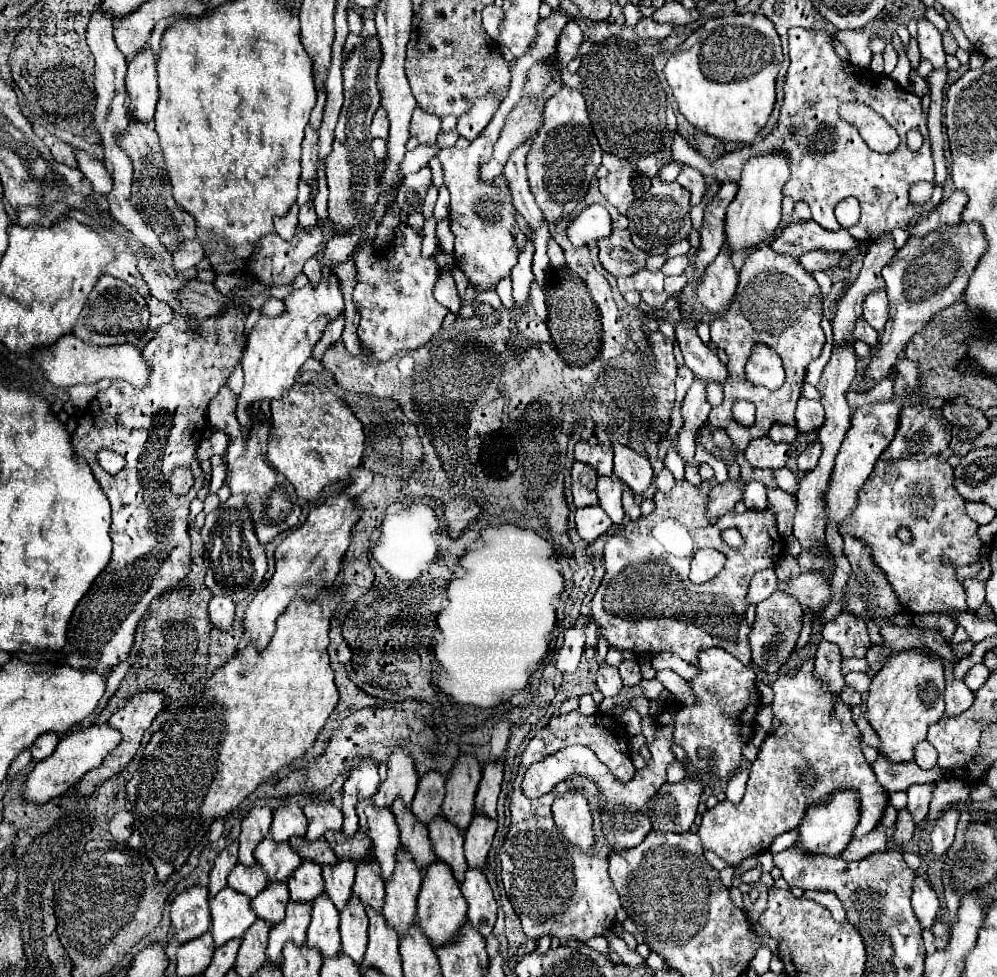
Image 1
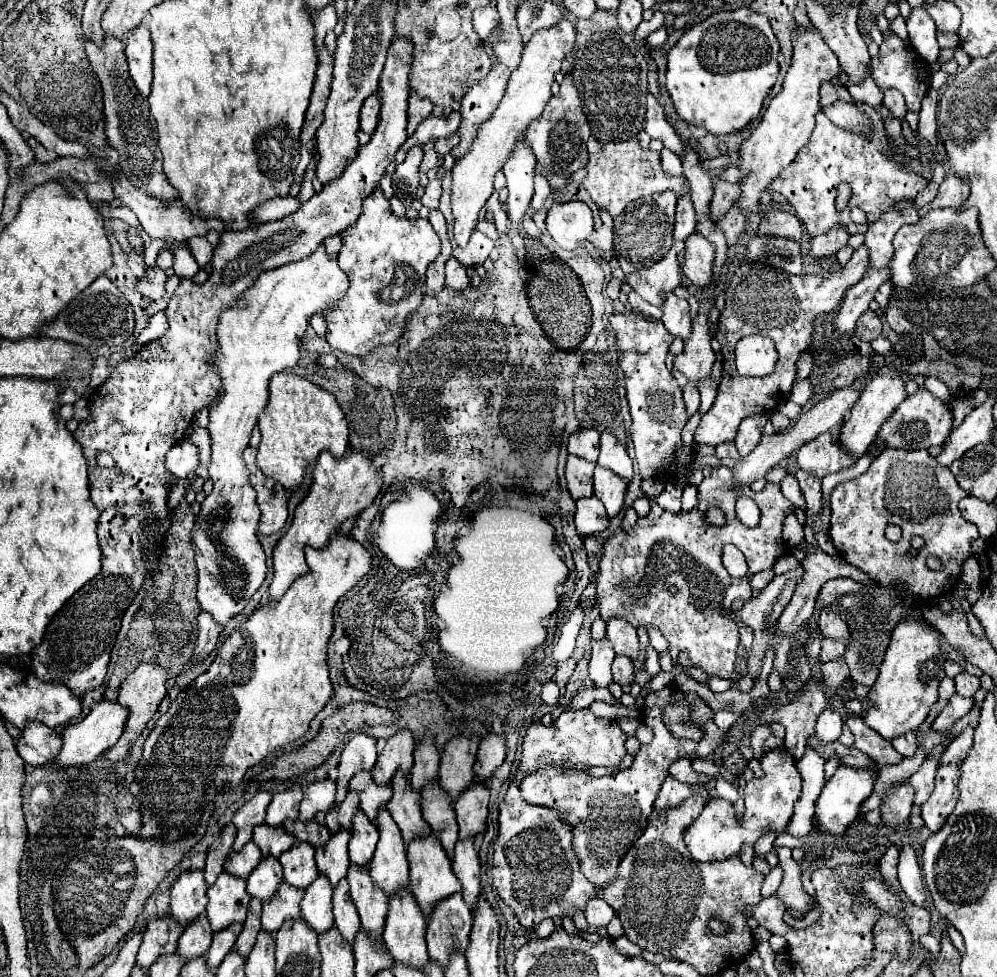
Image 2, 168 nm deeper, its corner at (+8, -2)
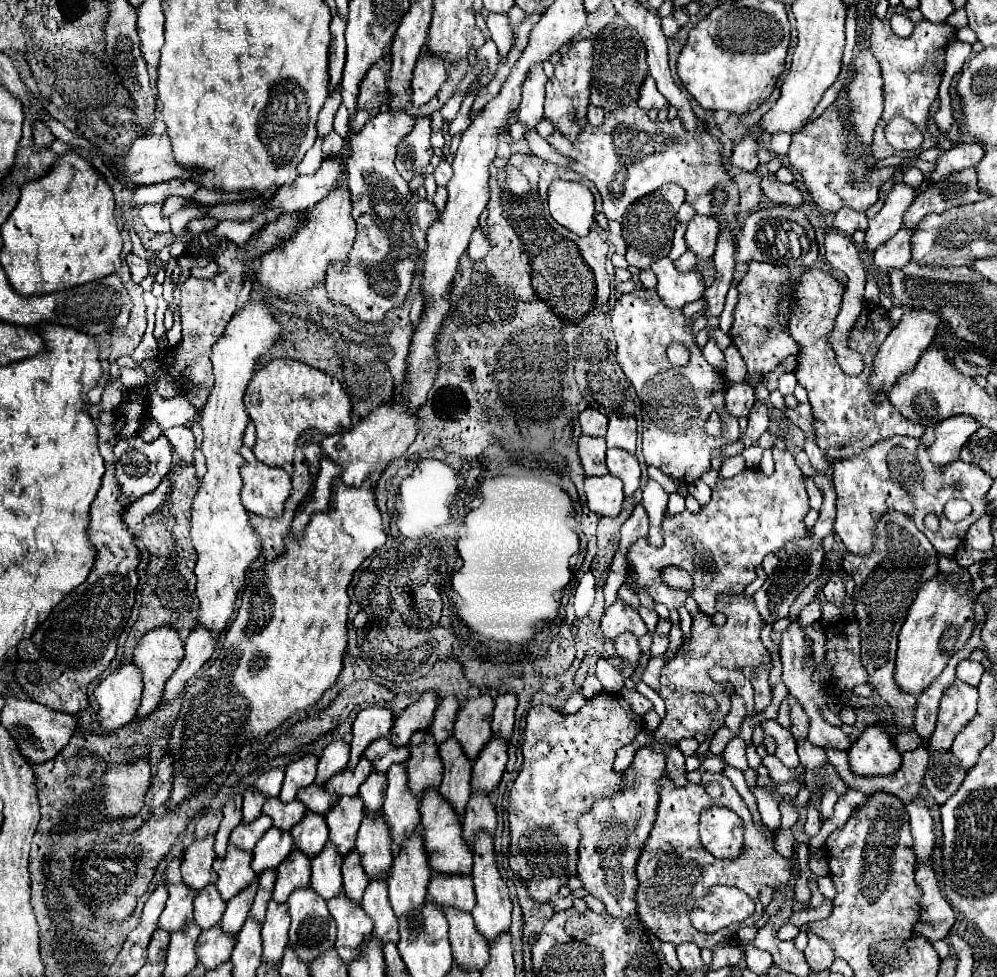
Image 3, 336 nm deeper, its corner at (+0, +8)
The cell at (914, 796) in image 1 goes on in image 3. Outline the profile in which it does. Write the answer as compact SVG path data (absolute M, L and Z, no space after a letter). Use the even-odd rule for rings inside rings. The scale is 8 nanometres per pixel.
M959 679L943 693L937 727L931 735L931 751L947 751L951 747L955 735L975 715L977 697L977 689Z

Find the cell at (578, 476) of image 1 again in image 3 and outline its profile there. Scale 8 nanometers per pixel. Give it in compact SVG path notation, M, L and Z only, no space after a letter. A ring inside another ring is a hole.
M581 435L579 439L579 457L585 469L585 475L605 475L605 439L603 437L587 437Z

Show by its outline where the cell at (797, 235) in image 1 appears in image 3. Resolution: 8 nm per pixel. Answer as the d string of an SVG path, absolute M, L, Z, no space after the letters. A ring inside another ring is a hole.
M763 175L761 177L761 189L775 205L799 207L803 203L803 191L797 185L779 183L773 175Z

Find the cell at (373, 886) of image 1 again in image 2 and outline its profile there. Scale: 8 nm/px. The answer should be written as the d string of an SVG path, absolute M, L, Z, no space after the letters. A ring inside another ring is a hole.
M359 809L357 817L353 819L353 833L351 833L351 841L349 841L351 863L357 867L367 867L369 861L373 859L377 841L379 841L377 827L373 827L373 823Z

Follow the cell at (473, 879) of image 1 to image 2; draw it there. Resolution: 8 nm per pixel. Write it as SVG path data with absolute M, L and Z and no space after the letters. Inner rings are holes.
M457 841L453 855L453 873L463 885L463 901L471 911L477 911L481 883L479 883L479 857L473 841Z

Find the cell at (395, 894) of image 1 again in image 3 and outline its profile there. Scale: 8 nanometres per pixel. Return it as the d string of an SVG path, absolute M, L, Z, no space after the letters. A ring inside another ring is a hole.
M395 763L393 767L389 767L387 779L389 779L389 787L387 787L383 813L391 827L393 845L399 847L421 823L419 797L413 795L413 791L409 789L405 763Z

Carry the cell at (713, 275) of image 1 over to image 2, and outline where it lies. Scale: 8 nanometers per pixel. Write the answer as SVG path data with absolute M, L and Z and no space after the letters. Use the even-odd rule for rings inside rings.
M693 233L685 241L685 265L683 273L695 287L709 287L713 281L713 261L715 261L715 245Z

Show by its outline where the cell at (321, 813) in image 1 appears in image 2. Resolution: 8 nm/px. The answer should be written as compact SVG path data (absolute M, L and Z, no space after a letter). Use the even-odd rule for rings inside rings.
M325 779L305 787L303 801L299 805L299 821L311 821L317 813L329 813L335 801L335 783Z

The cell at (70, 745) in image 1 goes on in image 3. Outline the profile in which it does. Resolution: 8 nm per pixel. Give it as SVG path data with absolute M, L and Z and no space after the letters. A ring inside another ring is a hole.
M133 663L121 665L117 671L101 679L95 687L95 699L99 701L99 723L103 731L111 733L137 717L143 681L141 671Z

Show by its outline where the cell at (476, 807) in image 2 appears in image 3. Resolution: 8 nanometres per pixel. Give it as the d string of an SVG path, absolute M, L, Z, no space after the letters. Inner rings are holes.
M491 737L489 743L481 749L477 761L473 763L473 779L471 779L473 791L483 789L489 793L501 781L507 763L507 745L509 741L505 741L503 737Z

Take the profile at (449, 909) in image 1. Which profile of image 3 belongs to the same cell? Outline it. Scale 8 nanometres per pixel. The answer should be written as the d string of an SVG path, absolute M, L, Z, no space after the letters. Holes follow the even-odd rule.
M427 789L421 797L421 823L423 823L423 841L429 855L429 865L439 873L471 873L473 867L473 851L469 843L463 839L463 823L455 809L441 799L439 789Z

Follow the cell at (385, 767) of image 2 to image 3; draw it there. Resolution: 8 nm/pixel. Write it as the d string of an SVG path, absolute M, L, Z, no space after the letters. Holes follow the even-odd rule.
M427 691L423 693L415 703L411 703L397 719L395 725L389 733L389 739L393 741L393 745L407 745L411 735L419 729L427 729L429 723L433 721L433 713L437 707L437 693L435 691Z

